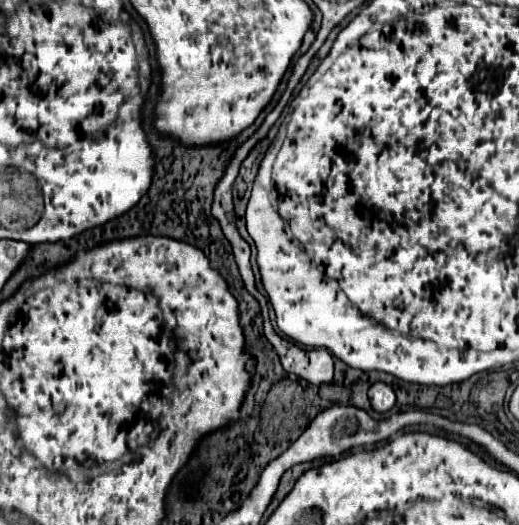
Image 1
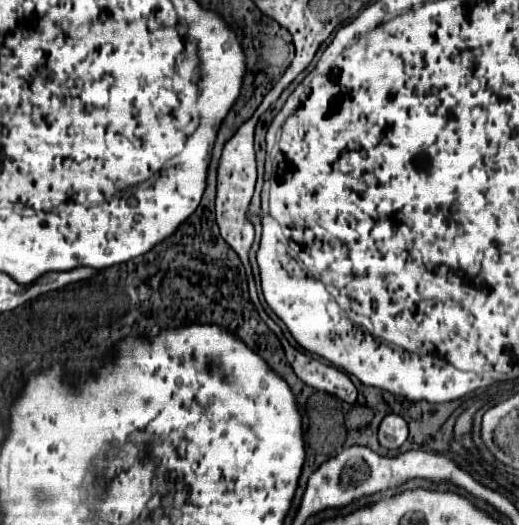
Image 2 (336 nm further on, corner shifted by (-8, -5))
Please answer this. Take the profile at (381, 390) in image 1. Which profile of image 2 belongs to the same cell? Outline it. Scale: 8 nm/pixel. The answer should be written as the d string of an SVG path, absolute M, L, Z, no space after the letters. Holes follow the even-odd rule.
M397 414L385 416L379 426L379 444L387 450L397 450L403 446L405 440L407 440L407 422Z

